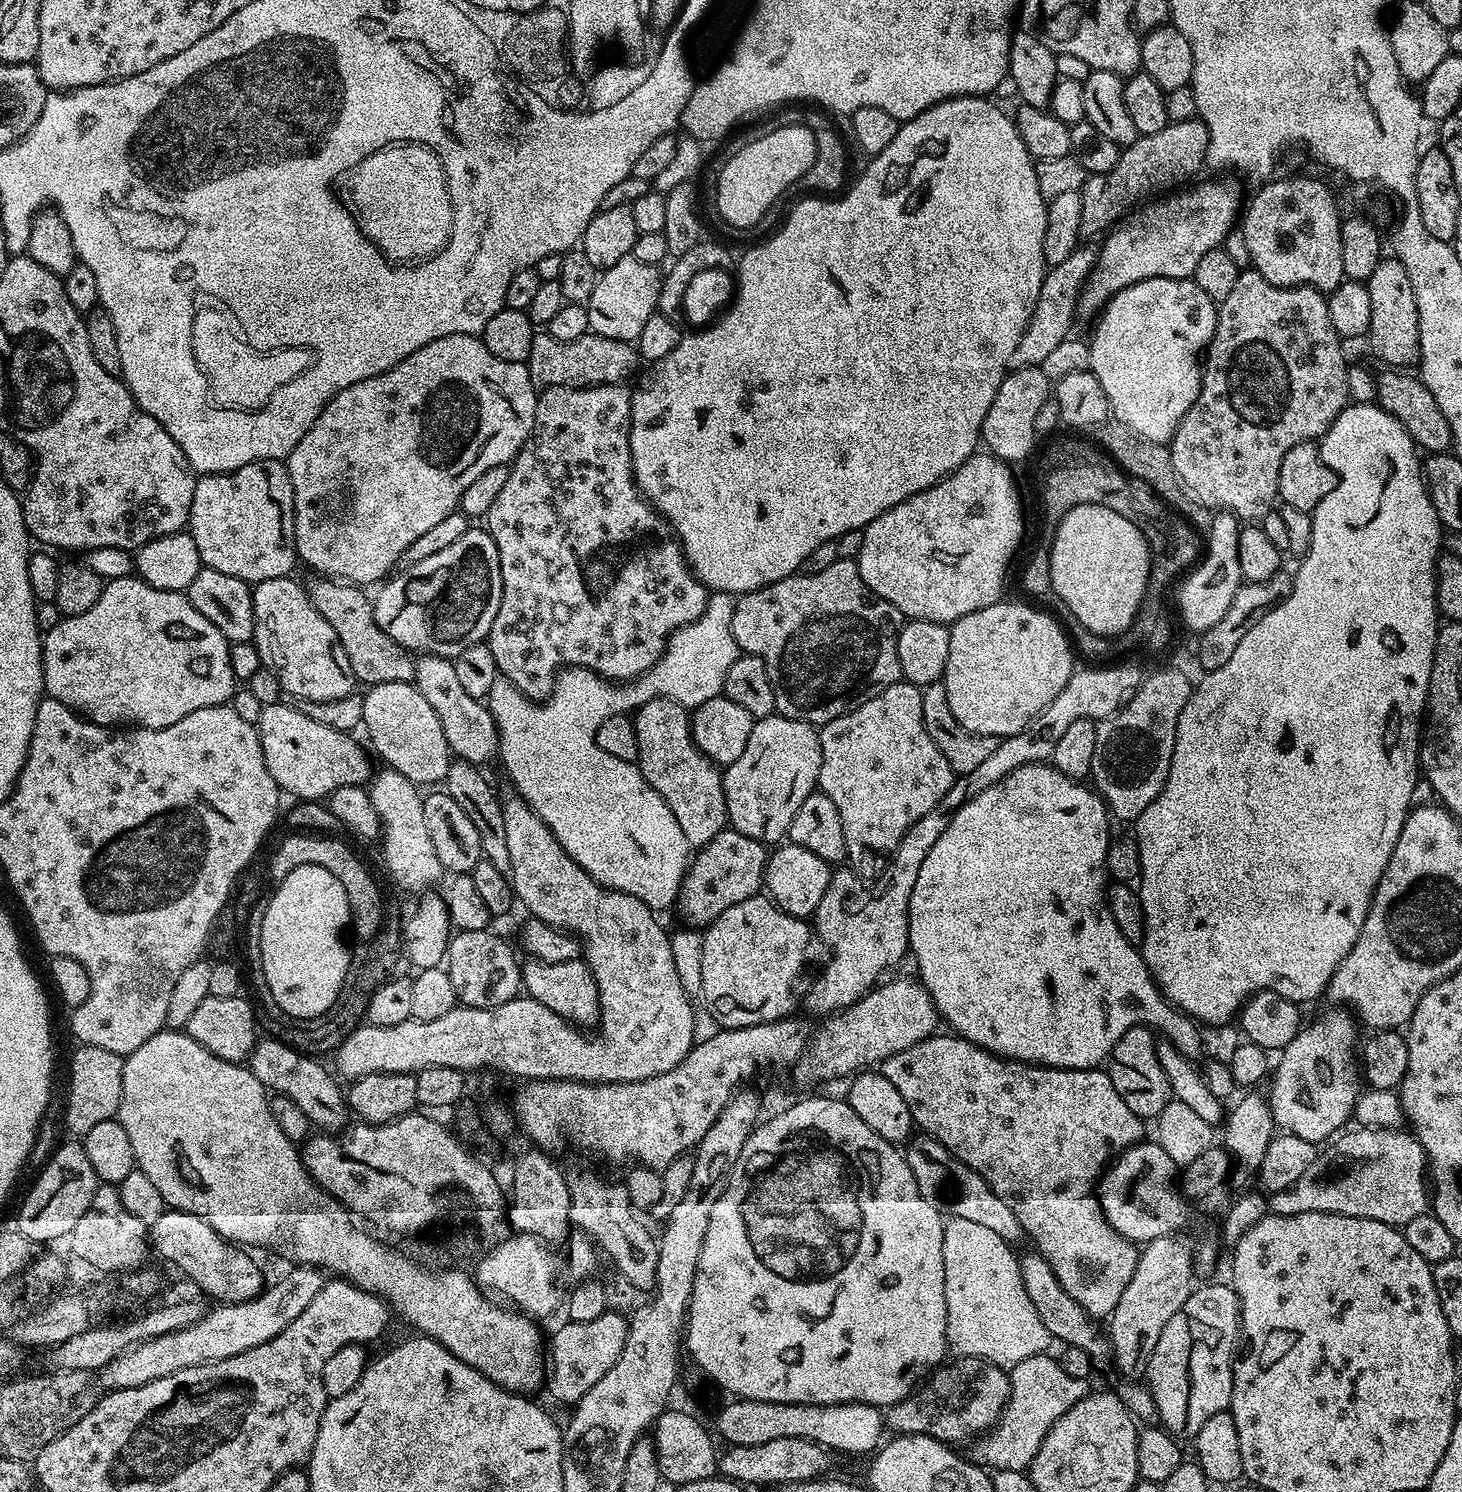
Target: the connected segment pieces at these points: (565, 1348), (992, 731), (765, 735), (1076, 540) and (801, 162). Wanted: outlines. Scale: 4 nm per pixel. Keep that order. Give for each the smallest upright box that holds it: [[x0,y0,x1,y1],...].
[[546,1310,628,1406],[942,604,1074,737],[722,714,821,846],[1049,506,1152,638],[716,124,816,228]]

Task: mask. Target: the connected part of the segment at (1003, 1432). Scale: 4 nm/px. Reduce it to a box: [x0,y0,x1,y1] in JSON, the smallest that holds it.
[971,1355,1090,1473]

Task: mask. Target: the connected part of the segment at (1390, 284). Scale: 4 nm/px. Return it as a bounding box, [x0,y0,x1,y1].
[1367,258,1420,370]

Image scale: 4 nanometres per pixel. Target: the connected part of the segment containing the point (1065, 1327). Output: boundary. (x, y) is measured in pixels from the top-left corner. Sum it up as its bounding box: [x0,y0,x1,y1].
[1020,1252,1111,1368]

